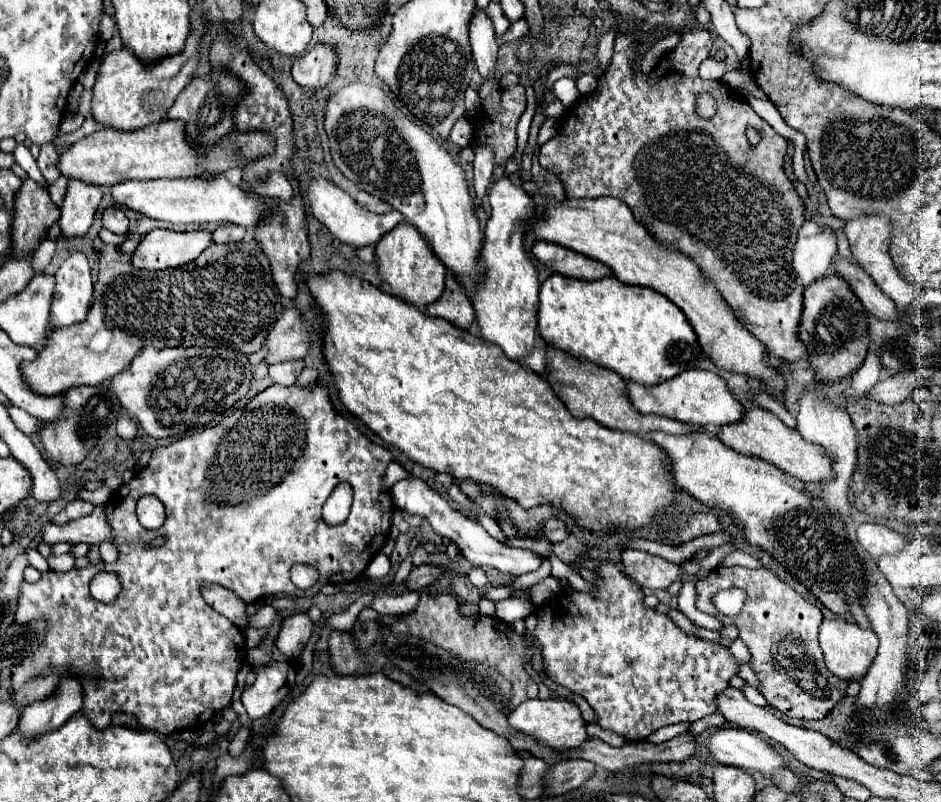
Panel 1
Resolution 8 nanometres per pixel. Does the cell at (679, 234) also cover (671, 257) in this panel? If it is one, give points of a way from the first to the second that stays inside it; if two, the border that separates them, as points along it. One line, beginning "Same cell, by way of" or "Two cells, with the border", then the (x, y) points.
Two cells, with the border (651, 232), (660, 243), (666, 244), (668, 247), (678, 248), (687, 256), (690, 256), (698, 265)

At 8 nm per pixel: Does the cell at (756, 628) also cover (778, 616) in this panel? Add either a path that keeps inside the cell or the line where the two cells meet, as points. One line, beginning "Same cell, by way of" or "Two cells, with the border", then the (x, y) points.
Same cell, by way of (769, 629)

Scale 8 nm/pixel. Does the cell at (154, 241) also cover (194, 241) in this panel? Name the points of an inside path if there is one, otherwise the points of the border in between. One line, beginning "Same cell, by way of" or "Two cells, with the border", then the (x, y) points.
Same cell, by way of (174, 247)

